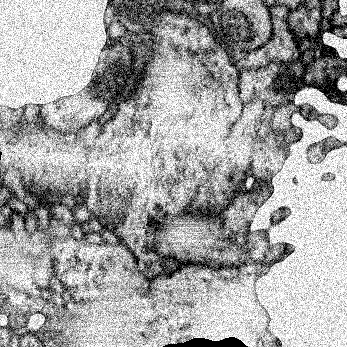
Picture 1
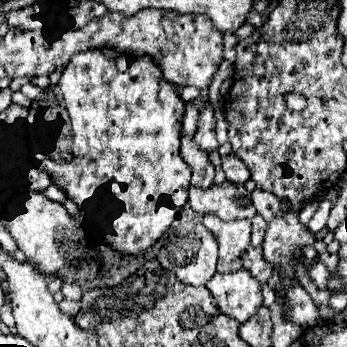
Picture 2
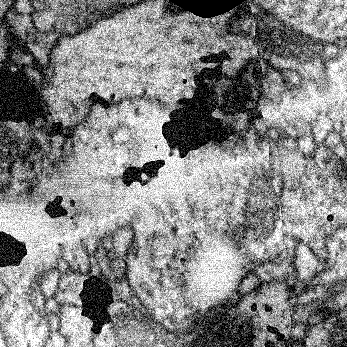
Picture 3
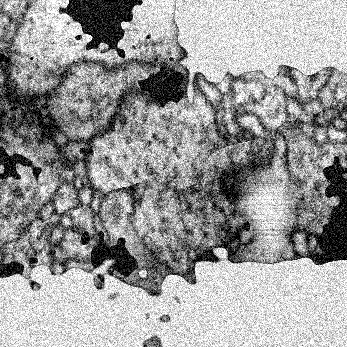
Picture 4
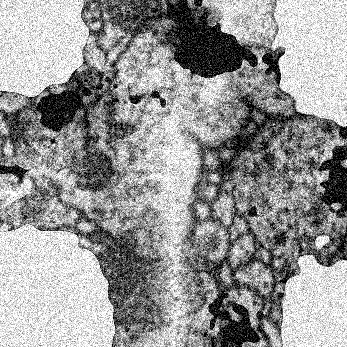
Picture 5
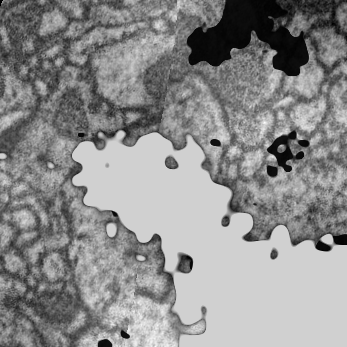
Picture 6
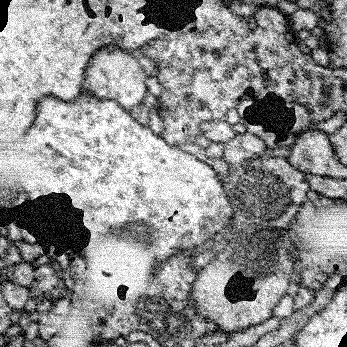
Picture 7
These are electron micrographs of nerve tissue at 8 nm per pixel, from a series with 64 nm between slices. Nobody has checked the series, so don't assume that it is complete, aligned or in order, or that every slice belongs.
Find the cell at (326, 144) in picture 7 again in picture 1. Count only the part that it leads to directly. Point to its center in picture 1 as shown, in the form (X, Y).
(283, 47)

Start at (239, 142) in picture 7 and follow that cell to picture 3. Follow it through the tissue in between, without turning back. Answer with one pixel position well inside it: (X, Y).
(111, 259)

